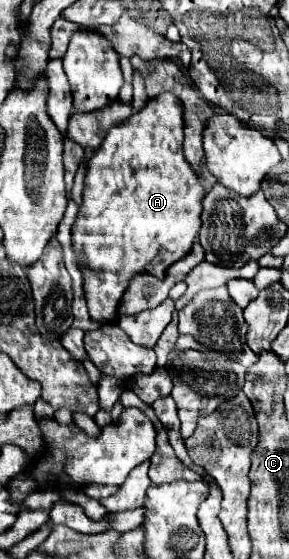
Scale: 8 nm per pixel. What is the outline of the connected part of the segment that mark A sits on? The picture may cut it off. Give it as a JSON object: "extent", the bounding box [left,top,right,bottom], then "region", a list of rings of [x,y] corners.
{"extent":[71,93,203,323],"region":[[[163,93],[157,99],[151,99],[141,111],[133,113],[123,125],[109,129],[103,145],[95,149],[87,161],[83,205],[79,207],[77,221],[71,229],[71,241],[77,249],[81,267],[95,273],[95,277],[85,277],[83,281],[85,301],[93,321],[107,323],[117,317],[117,305],[135,275],[149,273],[153,277],[165,277],[167,267],[191,251],[201,229],[203,187],[201,179],[187,167],[181,143],[183,107],[171,93]]]}

